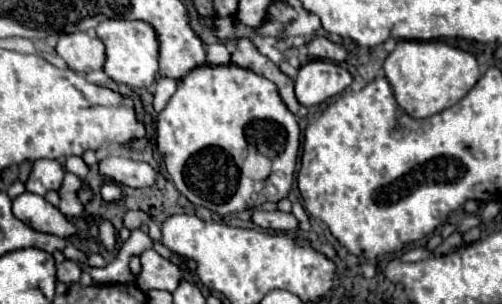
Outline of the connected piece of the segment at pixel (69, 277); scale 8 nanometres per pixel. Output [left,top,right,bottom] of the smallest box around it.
[57,260,82,282]

